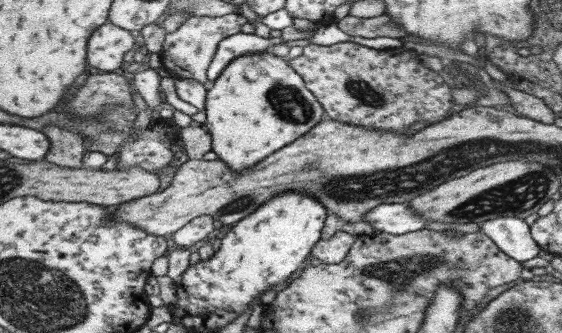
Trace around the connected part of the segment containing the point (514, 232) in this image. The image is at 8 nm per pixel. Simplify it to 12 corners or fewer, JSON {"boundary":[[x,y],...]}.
{"boundary":[[521,218],[481,222],[486,235],[505,255],[533,259],[540,247]]}

